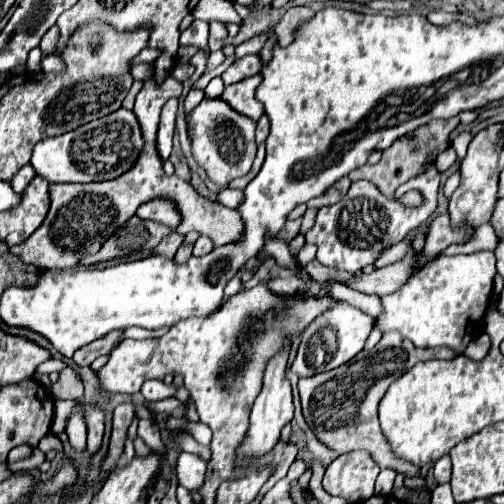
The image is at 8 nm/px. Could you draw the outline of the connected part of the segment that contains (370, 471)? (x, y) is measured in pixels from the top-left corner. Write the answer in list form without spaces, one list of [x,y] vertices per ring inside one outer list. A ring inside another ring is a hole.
[[[346,452],[330,462],[322,486],[332,496],[362,502],[374,496],[374,484],[380,468],[368,452]]]

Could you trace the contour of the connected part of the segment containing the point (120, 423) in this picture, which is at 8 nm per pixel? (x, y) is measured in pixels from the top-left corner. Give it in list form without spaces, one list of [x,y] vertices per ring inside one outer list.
[[[124,402],[116,406],[114,410],[114,424],[112,424],[112,436],[110,436],[110,450],[108,456],[102,464],[104,470],[114,470],[122,452],[124,452],[124,442],[126,442],[126,432],[132,420],[136,418],[136,404],[134,402]]]

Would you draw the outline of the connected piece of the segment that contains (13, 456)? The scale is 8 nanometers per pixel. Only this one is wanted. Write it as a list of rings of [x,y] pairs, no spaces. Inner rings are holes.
[[[30,444],[16,446],[16,448],[14,448],[14,450],[10,450],[10,454],[8,454],[8,462],[12,464],[12,462],[16,462],[16,460],[30,458],[30,456],[32,456],[32,450],[34,450],[34,446],[30,446]]]

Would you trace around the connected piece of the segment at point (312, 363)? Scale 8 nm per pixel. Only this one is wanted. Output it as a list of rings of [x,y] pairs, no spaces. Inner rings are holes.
[[[336,302],[336,306],[332,310],[326,310],[324,314],[320,314],[320,318],[316,318],[316,322],[312,322],[312,326],[308,326],[308,330],[304,330],[290,370],[294,374],[298,374],[300,378],[308,378],[308,376],[328,372],[328,370],[334,370],[334,368],[346,364],[364,348],[364,342],[372,330],[372,326],[374,326],[372,316],[364,314],[362,310],[358,310],[346,302]]]

